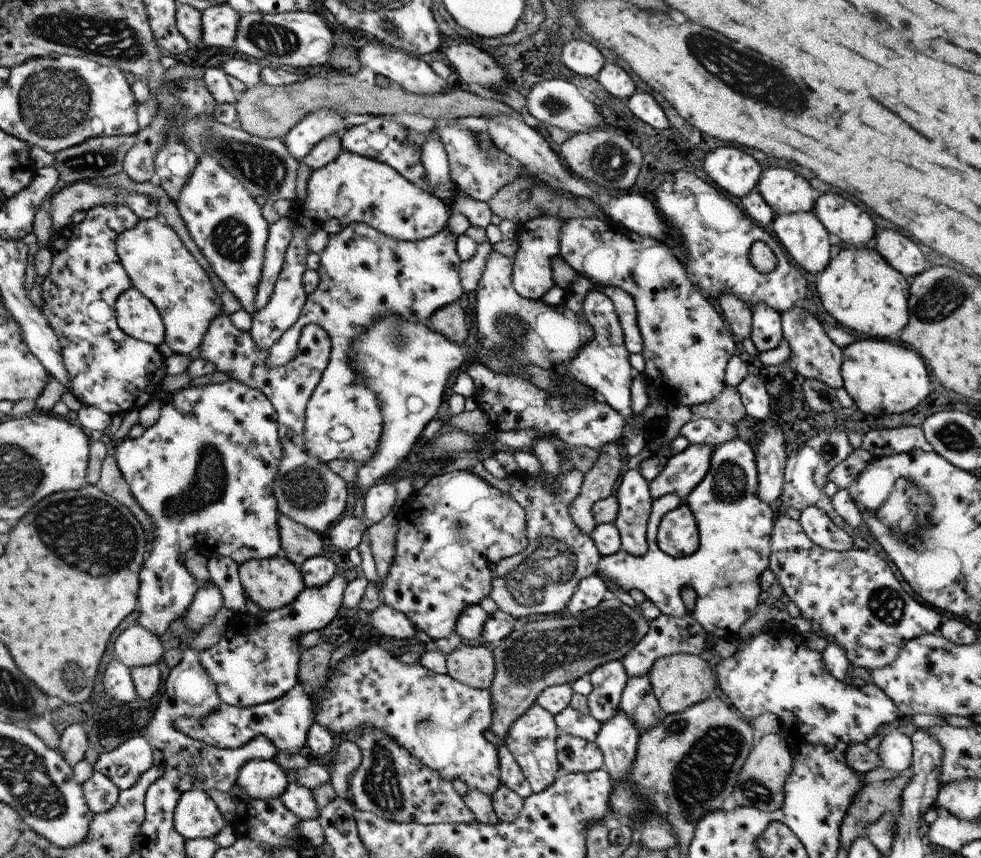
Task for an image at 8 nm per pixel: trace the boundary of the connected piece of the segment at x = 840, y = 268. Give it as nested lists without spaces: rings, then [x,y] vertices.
[[[844,248],[828,267],[817,275],[816,288],[828,314],[832,314],[845,330],[864,334],[870,339],[896,339],[908,325],[910,281],[891,268],[874,249]]]

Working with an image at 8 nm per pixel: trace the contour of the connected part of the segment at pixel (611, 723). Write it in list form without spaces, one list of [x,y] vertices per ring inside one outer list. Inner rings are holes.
[[[620,710],[612,719],[602,723],[594,742],[603,753],[603,770],[610,774],[611,781],[619,783],[627,779],[640,736],[633,720]]]

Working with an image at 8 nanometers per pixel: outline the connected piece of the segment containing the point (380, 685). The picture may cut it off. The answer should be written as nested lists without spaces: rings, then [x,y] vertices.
[[[372,646],[340,660],[336,674],[333,675],[329,668],[325,690],[318,697],[314,695],[314,698],[316,723],[330,731],[338,740],[351,739],[370,726],[387,733],[426,767],[438,772],[443,780],[452,782],[458,778],[468,785],[468,789],[479,789],[488,796],[501,784],[498,776],[498,747],[484,738],[484,731],[491,726],[493,714],[489,689],[472,689],[453,680],[449,675],[436,674],[420,663],[403,664],[398,657],[391,656],[380,646]]]

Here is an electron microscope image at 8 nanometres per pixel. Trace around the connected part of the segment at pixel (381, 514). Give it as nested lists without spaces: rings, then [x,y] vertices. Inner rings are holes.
[[[376,484],[372,486],[364,497],[363,516],[369,524],[380,523],[390,512],[396,511],[398,492],[395,484]]]

